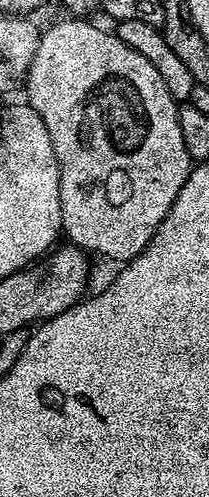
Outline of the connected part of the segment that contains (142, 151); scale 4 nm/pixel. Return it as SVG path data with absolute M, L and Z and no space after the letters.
M73 16L63 17L63 22L50 26L41 31L36 56L32 56L32 64L26 73L24 91L26 90L25 101L36 112L40 112L40 120L44 120L44 128L48 128L48 136L52 140L52 148L56 152L58 171L60 172L60 212L62 213L62 234L65 235L73 245L91 255L103 254L106 258L122 258L129 260L136 257L152 240L156 228L168 216L176 196L180 196L180 188L188 180L192 169L192 160L188 156L188 148L184 148L184 135L180 133L180 120L178 119L179 103L168 92L164 80L160 80L160 72L140 56L140 52L132 52L128 44L118 39L117 33L101 30L93 26L86 18Z

